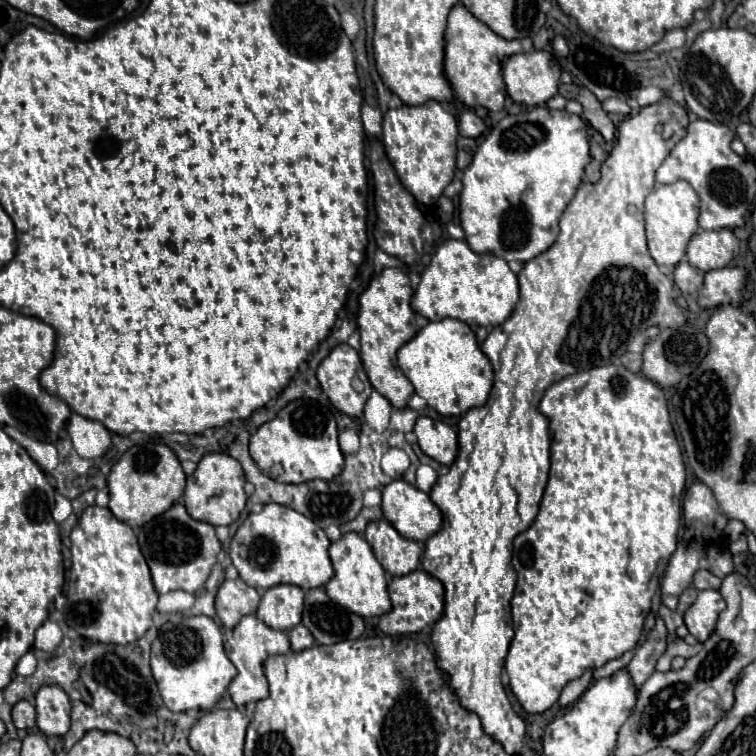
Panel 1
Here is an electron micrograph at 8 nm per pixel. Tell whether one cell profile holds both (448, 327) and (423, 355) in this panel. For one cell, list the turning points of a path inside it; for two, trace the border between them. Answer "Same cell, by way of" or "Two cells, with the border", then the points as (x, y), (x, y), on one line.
Same cell, by way of (420, 342)

